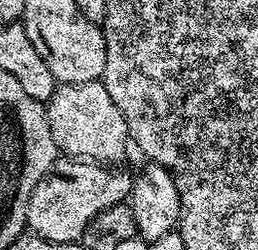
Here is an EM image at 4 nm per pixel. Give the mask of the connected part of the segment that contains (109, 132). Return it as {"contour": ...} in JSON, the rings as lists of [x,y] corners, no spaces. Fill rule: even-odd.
{"contour":[[[102,80],[89,83],[77,83],[76,85],[56,84],[53,95],[45,103],[47,106],[47,118],[49,119],[49,131],[53,131],[53,143],[58,147],[60,154],[71,159],[86,159],[96,163],[119,163],[129,149],[129,134],[125,115],[117,111],[117,103],[105,91]]]}

